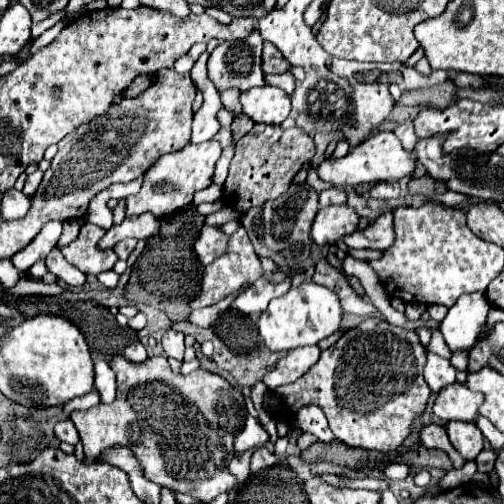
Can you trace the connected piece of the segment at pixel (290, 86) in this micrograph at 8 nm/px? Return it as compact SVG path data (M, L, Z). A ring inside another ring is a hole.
M284 72L284 74L278 74L276 80L266 80L266 84L272 84L272 86L278 86L282 90L286 90L288 94L294 92L294 86L296 86L296 80L290 72Z

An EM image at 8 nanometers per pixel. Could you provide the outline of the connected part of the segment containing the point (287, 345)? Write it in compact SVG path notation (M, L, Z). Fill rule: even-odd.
M308 280L298 288L290 288L286 296L270 300L270 306L266 308L266 312L260 314L260 320L256 326L264 344L272 352L282 352L282 350L294 350L306 344L318 344L320 340L328 338L338 330L340 318L342 318L342 308L340 308L338 296L328 288Z

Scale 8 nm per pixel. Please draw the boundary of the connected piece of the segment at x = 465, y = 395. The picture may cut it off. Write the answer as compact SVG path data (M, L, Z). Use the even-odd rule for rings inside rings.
M454 382L442 388L434 400L434 414L442 420L464 420L474 422L478 408L484 402L484 394L468 390L466 384Z

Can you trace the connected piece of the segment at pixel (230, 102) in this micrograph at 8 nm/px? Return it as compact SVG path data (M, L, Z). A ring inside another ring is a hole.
M224 90L220 96L222 96L224 108L228 108L230 112L240 112L240 102L238 102L240 90Z

